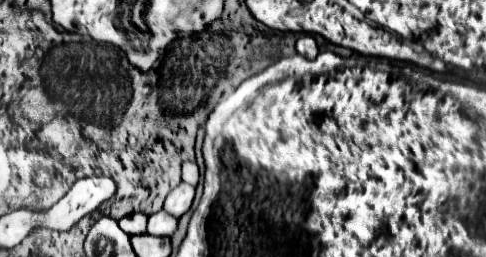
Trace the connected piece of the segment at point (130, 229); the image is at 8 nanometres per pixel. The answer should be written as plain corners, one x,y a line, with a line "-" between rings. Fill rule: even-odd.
143,212
129,214
129,216
125,216
125,218
119,220
119,226
121,226
129,236
145,234
145,232
147,232
147,214
143,214

